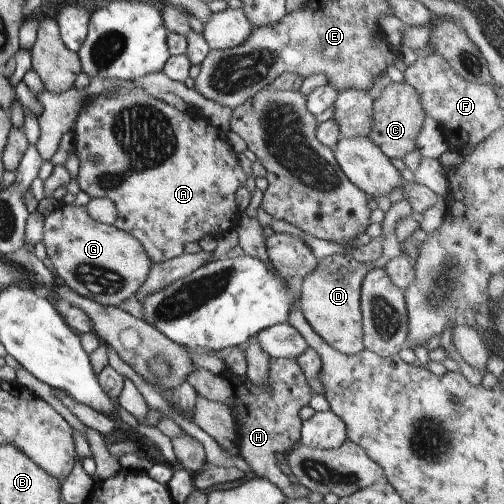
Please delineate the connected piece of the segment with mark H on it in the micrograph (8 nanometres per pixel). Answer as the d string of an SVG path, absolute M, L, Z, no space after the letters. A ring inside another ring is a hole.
M270 357L264 387L251 384L245 375L231 376L231 378L234 379L229 382L222 375L197 369L188 374L186 382L194 388L195 394L221 403L229 409L237 436L235 442L238 455L245 460L257 477L265 477L272 482L286 499L307 498L307 494L310 493L308 488L301 484L293 486L275 464L275 454L286 455L297 444L303 422L299 410L307 405L312 393L297 361ZM233 384L235 384L234 388Z

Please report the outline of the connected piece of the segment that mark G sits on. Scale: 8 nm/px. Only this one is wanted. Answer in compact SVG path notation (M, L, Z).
M56 204L47 216L43 216L40 242L45 247L46 257L52 264L56 280L67 285L78 295L90 298L103 306L121 305L121 302L129 298L143 284L152 265L143 247L135 238L113 225L104 225L93 220L82 205Z

